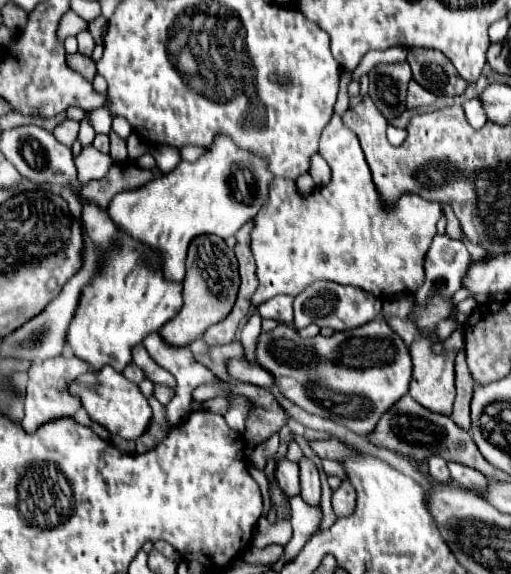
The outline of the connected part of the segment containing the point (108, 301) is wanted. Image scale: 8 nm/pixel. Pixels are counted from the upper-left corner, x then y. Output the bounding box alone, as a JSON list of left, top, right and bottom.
[68,201,182,373]

